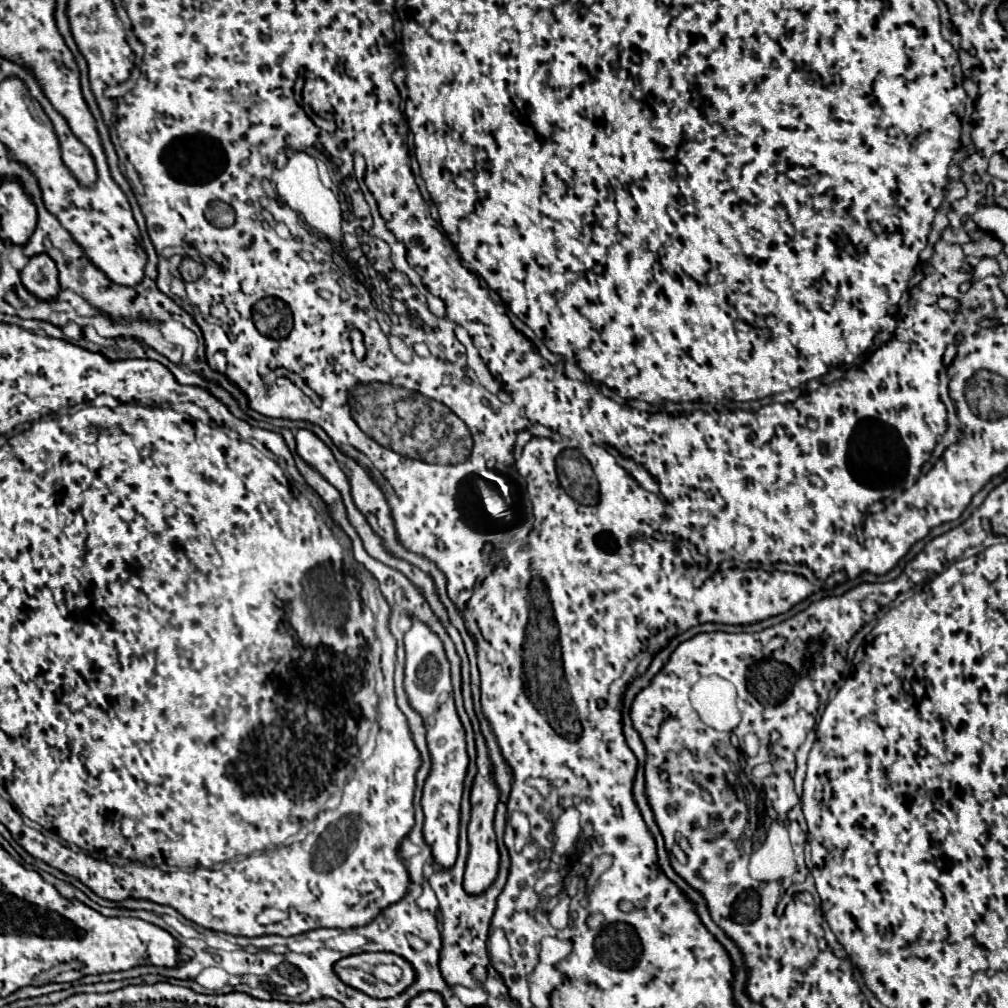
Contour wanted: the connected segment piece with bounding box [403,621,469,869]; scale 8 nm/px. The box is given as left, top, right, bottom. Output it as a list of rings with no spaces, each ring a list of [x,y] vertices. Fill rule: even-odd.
[[[413,621],[405,633],[405,693],[413,711],[417,711],[427,729],[427,747],[431,755],[431,771],[423,785],[423,839],[431,849],[435,865],[451,869],[457,859],[459,839],[459,803],[463,793],[463,779],[467,773],[469,757],[465,751],[465,731],[457,717],[453,703],[453,687],[449,677],[449,661],[445,657],[439,637],[421,621]]]

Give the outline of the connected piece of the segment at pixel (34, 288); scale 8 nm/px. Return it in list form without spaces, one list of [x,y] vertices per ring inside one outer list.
[[[35,255],[29,259],[21,271],[21,283],[31,295],[37,295],[39,299],[57,299],[61,291],[57,267],[47,255]]]

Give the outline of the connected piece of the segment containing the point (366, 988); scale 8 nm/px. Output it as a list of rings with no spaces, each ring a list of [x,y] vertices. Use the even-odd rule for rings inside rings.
[[[357,953],[357,955],[347,955],[343,959],[339,959],[333,965],[335,975],[349,987],[369,995],[369,997],[379,997],[379,999],[387,999],[387,997],[397,997],[401,991],[405,991],[413,979],[413,967],[399,955],[395,953]],[[377,963],[393,963],[397,967],[401,967],[403,975],[395,985],[389,985],[377,977],[371,975],[373,965]]]

